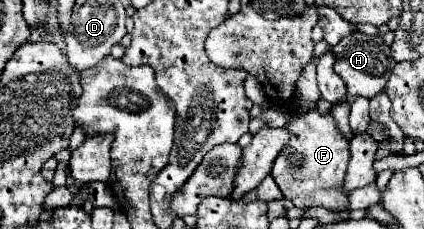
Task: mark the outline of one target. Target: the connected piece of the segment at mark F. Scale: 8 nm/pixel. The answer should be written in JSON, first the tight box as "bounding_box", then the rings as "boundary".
{"bounding_box":[271,106,349,210],"boundary":[[[311,106],[299,118],[289,120],[289,144],[275,158],[271,176],[277,182],[285,198],[297,208],[323,206],[329,210],[347,210],[347,196],[343,194],[343,178],[349,164],[349,140],[337,132],[331,114],[319,114],[317,106]]]}

